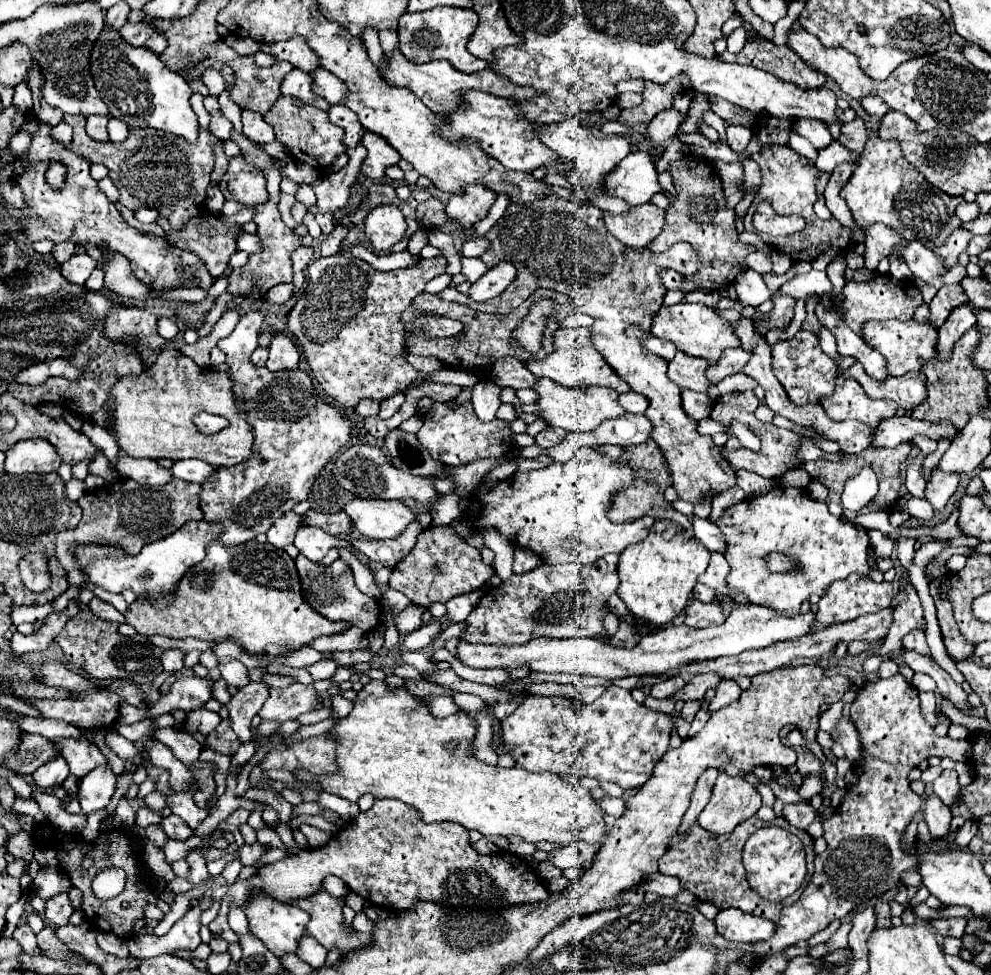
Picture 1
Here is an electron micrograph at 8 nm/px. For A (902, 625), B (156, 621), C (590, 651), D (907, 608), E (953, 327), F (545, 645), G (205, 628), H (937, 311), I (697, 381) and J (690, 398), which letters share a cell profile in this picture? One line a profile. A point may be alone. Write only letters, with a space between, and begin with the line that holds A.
A D
B G
C F
E
H
I
J

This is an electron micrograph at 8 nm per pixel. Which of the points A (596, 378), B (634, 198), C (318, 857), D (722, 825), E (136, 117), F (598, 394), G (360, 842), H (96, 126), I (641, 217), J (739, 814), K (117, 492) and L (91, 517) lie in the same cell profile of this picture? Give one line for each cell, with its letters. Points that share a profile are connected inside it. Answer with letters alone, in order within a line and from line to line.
A
B
C G
D J
E
F
H
I
K L

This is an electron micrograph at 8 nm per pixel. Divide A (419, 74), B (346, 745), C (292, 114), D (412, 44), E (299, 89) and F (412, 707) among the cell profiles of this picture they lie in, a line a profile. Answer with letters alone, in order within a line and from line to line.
A
B F
C
D
E

